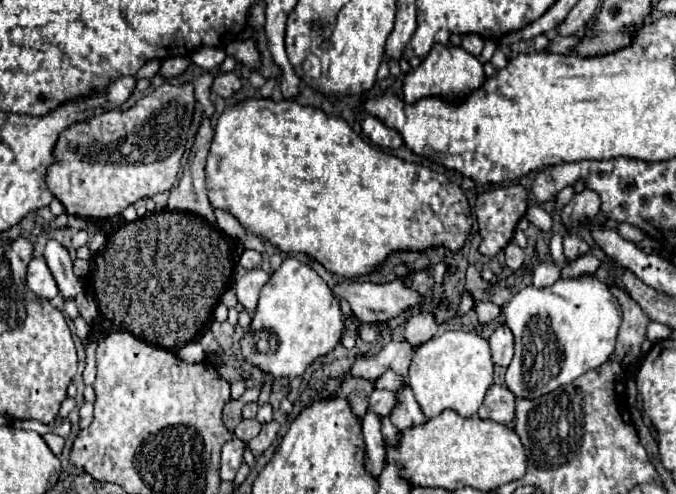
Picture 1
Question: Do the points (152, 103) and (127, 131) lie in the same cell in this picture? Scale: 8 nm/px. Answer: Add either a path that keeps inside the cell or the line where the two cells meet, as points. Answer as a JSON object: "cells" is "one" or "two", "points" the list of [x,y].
{"cells":"one","points":[[134,120]]}

